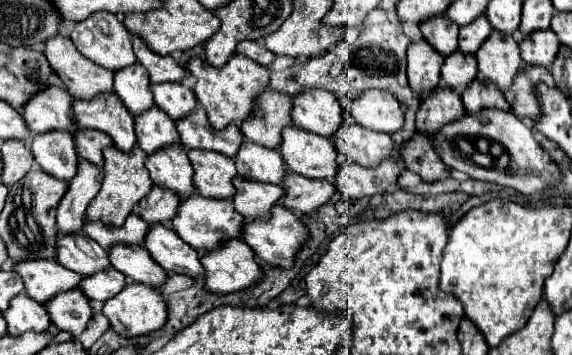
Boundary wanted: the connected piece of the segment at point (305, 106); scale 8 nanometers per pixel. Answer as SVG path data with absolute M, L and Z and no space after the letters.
M304 91L294 97L292 121L296 127L332 139L342 127L342 107L330 91Z

